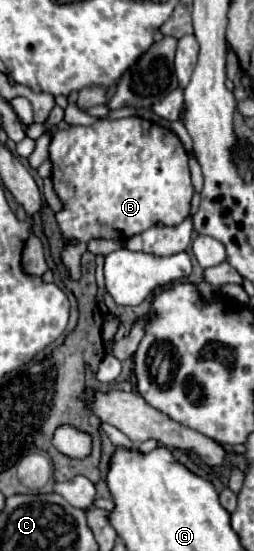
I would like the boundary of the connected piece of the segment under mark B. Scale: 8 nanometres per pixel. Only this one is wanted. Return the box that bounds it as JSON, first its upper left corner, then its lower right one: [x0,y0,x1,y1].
[50,118,194,280]

